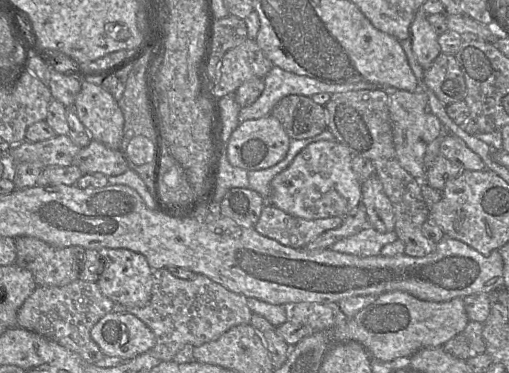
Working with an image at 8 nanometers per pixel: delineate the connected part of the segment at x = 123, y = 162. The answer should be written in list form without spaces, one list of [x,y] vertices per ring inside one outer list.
[[[93,139],[80,149],[72,164],[83,174],[102,173],[107,177],[120,175],[129,168],[129,163],[120,150],[111,149]]]

